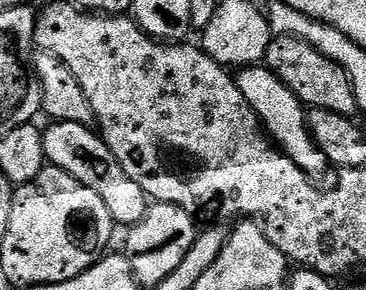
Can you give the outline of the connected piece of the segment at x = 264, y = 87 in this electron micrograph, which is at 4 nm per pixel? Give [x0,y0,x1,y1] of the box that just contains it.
[237,67,329,179]

